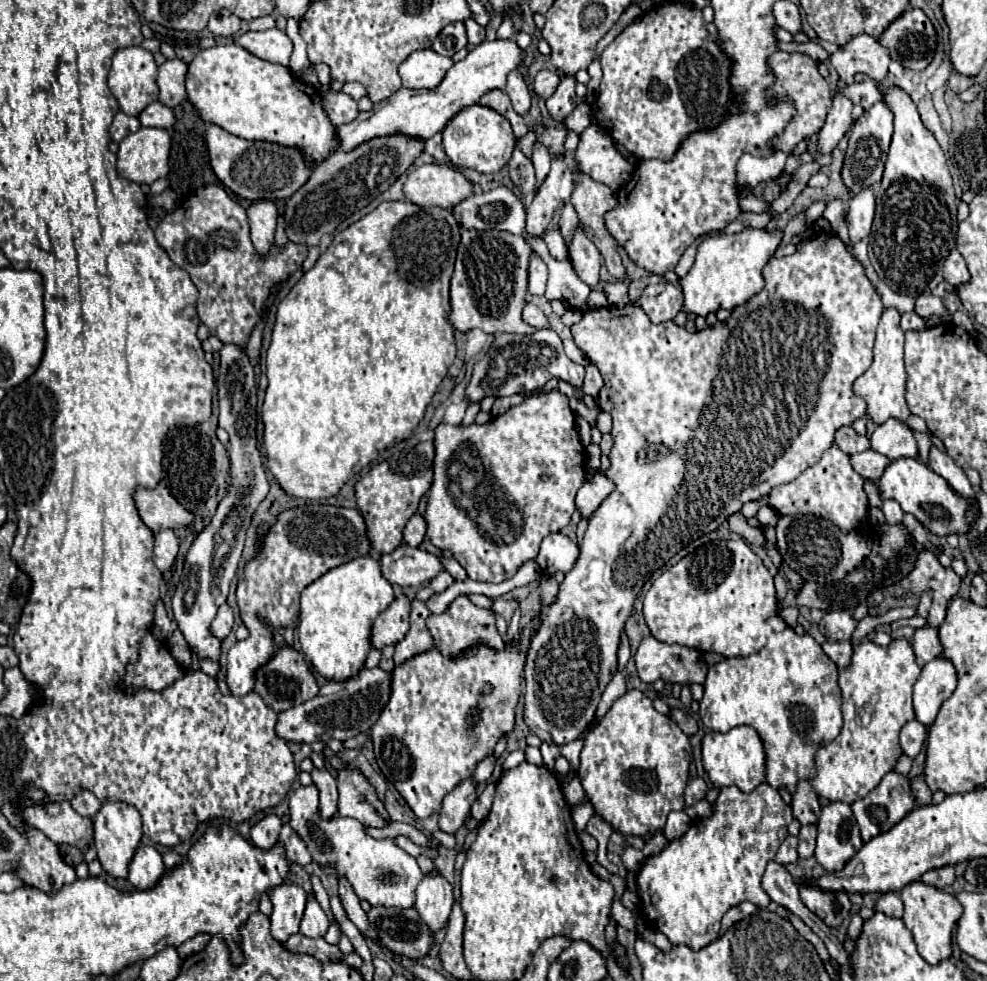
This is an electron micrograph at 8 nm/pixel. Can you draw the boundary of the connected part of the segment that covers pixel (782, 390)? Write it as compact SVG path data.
M820 233L812 239L808 239L806 245L800 251L796 251L794 255L770 259L766 263L762 275L764 275L764 289L758 295L754 295L746 305L736 307L732 311L732 317L726 323L716 323L716 327L712 327L712 329L706 327L704 331L688 333L684 327L678 327L674 321L664 321L664 323L656 325L648 319L648 315L640 307L632 307L632 305L626 305L622 309L618 309L618 307L588 309L582 317L582 321L572 327L576 345L600 369L600 373L604 377L604 387L600 389L598 403L614 419L614 429L612 429L614 447L610 453L612 467L606 471L606 477L616 483L616 491L610 493L602 501L602 505L596 509L596 513L592 515L590 525L584 533L582 545L580 545L580 555L578 555L572 571L568 571L564 581L560 583L556 601L550 603L542 615L538 615L540 625L534 629L534 635L530 637L530 647L526 651L524 723L530 727L530 731L534 735L538 735L546 743L556 743L556 745L570 743L594 719L596 705L598 705L606 685L614 677L614 663L616 663L616 653L618 653L618 643L620 643L624 623L628 621L628 617L632 613L636 595L640 593L644 583L650 579L652 571L660 569L670 557L674 557L690 541L718 529L718 525L722 521L726 521L732 513L740 511L740 507L746 501L764 499L772 487L790 483L792 479L796 479L802 471L806 471L810 465L814 465L822 457L822 453L834 443L834 433L842 425L850 425L850 423L854 423L854 419L858 419L866 413L866 403L852 393L852 383L856 377L860 377L872 365L874 333L876 333L880 315L884 311L884 305L882 305L880 295L876 293L874 285L866 277L860 261L856 261L846 251L844 243L836 235Z

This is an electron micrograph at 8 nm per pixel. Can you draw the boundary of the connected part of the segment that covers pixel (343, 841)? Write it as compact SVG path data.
M316 785L300 787L290 795L290 827L306 841L318 865L334 863L338 875L346 875L356 895L370 905L408 909L414 905L414 891L422 881L422 871L414 857L402 851L392 839L372 839L364 833L358 819L332 819L324 823L318 817L318 789Z

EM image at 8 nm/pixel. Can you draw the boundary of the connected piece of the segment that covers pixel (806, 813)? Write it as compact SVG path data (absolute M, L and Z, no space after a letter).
M800 781L796 793L792 795L792 813L802 825L816 825L820 817L818 795L808 781Z

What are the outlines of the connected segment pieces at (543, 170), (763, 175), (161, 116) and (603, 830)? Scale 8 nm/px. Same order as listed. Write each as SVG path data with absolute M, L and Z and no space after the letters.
M536 143L532 163L534 163L534 169L536 169L536 179L538 179L538 183L542 183L544 177L548 175L548 171L550 171L550 161L552 161L552 157L550 157L548 149L542 147L540 143Z
M776 151L774 155L762 159L762 157L752 157L752 155L742 155L738 161L738 185L746 189L754 189L758 183L776 179L786 165L786 153Z
M160 101L150 103L142 113L140 113L140 123L144 127L160 127L160 129L170 129L174 125L174 113L170 107L164 107Z
M594 814L590 821L588 821L588 825L586 825L586 831L598 841L598 851L596 851L598 863L602 867L606 867L611 874L617 874L618 867L610 863L608 857L606 857L606 843L608 843L608 837L612 835L612 827L606 821L602 821L600 815Z

